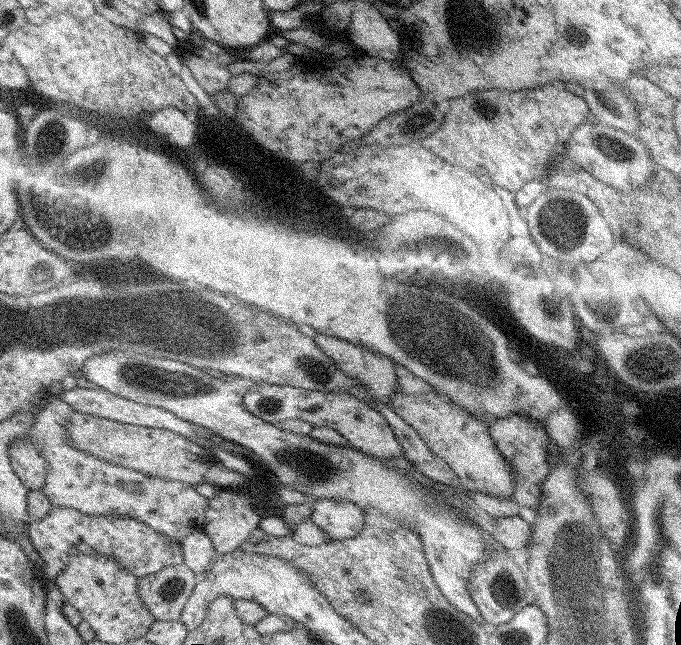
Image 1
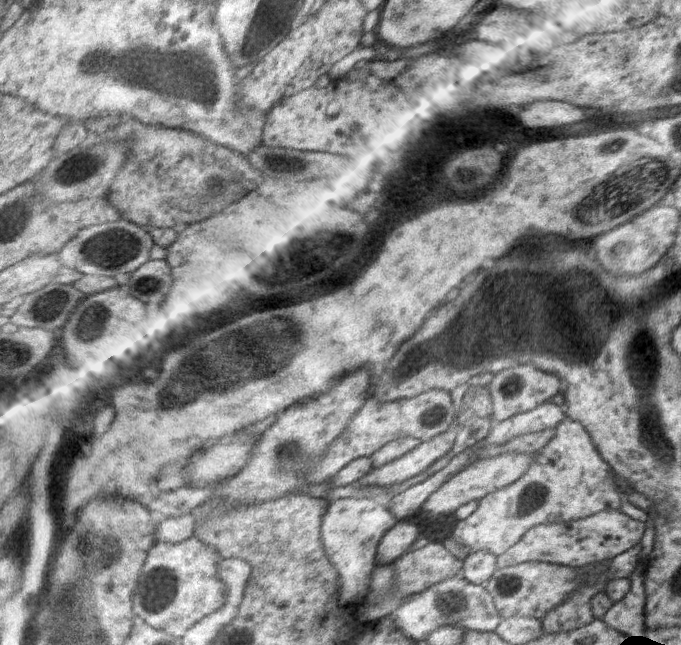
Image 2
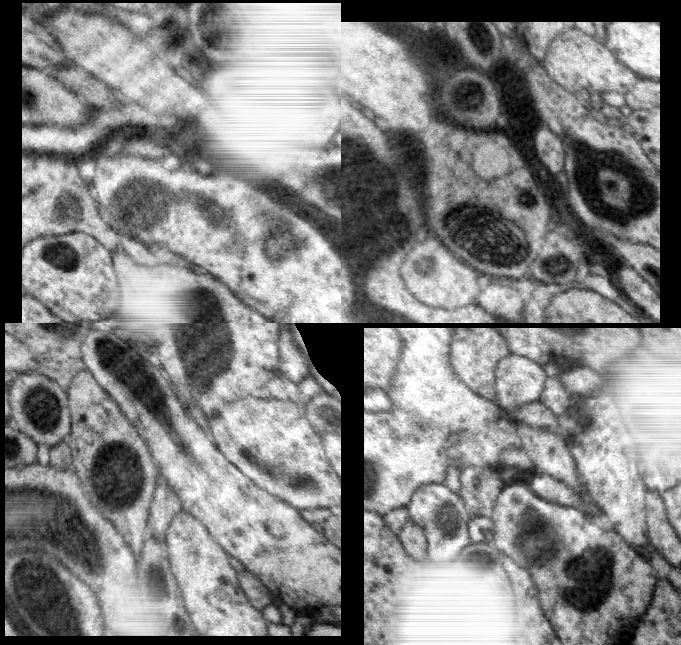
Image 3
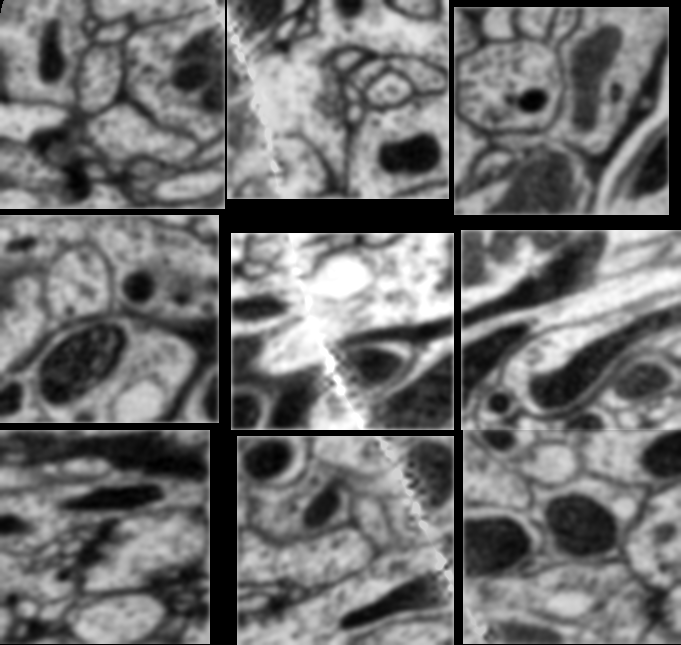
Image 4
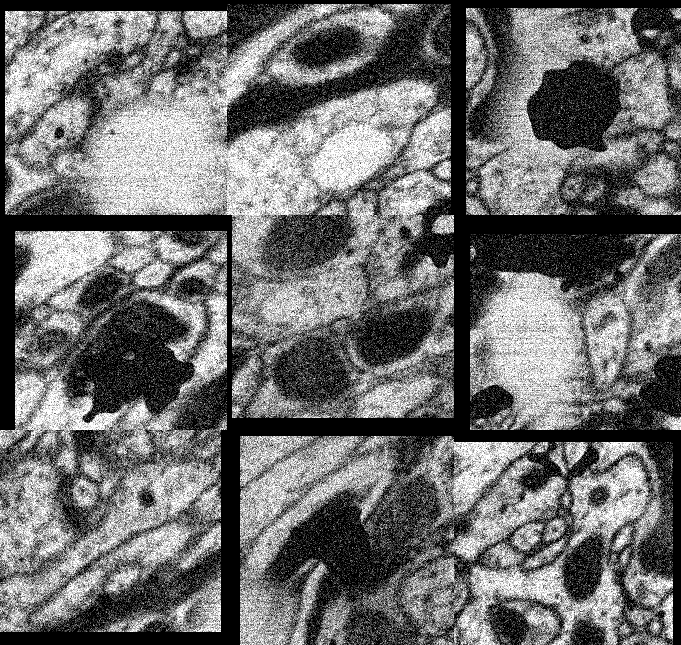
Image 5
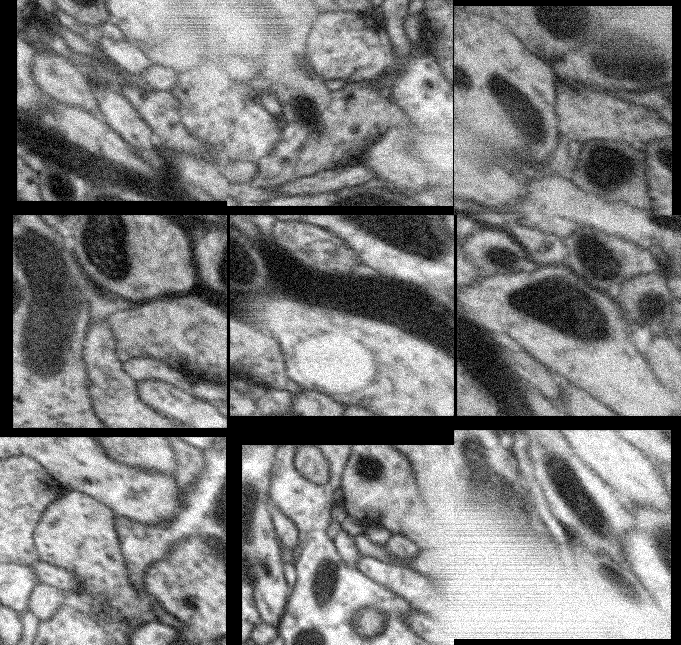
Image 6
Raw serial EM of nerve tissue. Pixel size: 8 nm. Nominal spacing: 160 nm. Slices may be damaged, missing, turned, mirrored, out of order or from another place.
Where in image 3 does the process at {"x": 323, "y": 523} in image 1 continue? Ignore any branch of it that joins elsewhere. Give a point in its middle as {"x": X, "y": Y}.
{"x": 518, "y": 381}

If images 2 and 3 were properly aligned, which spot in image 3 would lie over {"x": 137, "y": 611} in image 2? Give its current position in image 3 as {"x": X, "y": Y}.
{"x": 30, "y": 237}

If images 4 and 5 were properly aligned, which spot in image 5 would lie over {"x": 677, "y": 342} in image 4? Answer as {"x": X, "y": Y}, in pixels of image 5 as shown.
{"x": 21, "y": 410}

